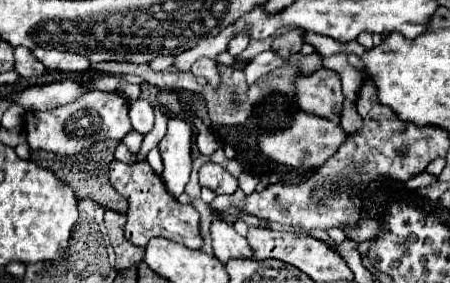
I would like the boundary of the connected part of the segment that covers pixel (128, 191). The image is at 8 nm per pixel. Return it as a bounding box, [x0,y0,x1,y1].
[110,160,202,250]

